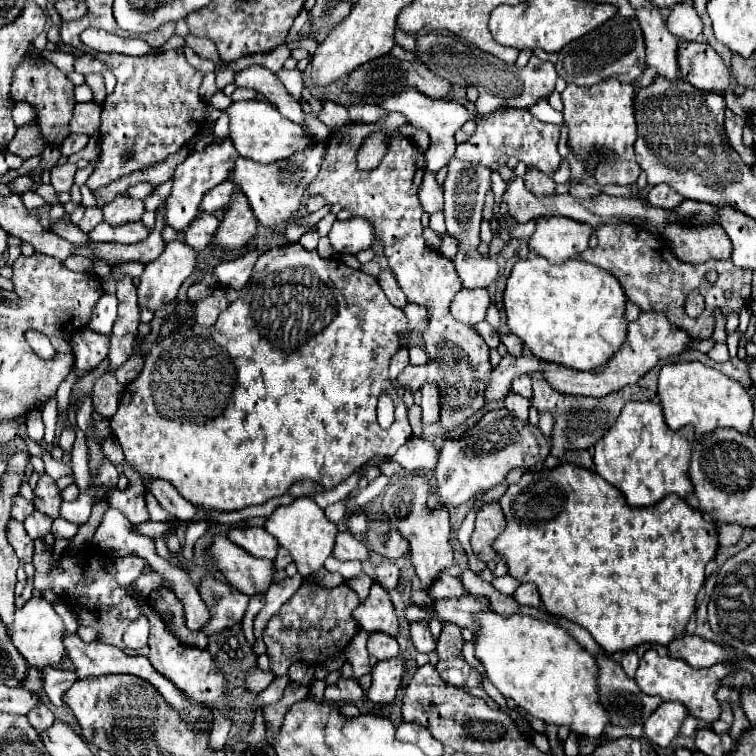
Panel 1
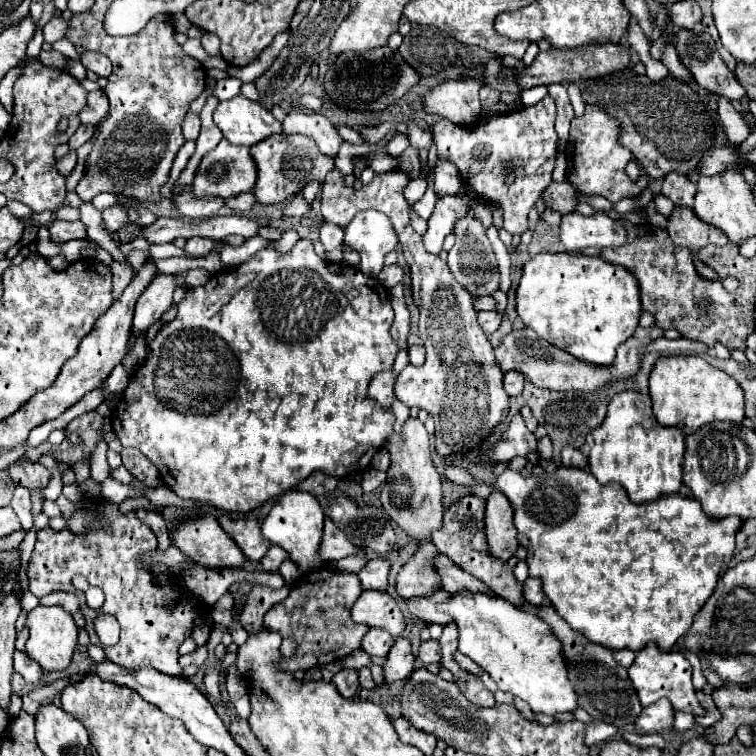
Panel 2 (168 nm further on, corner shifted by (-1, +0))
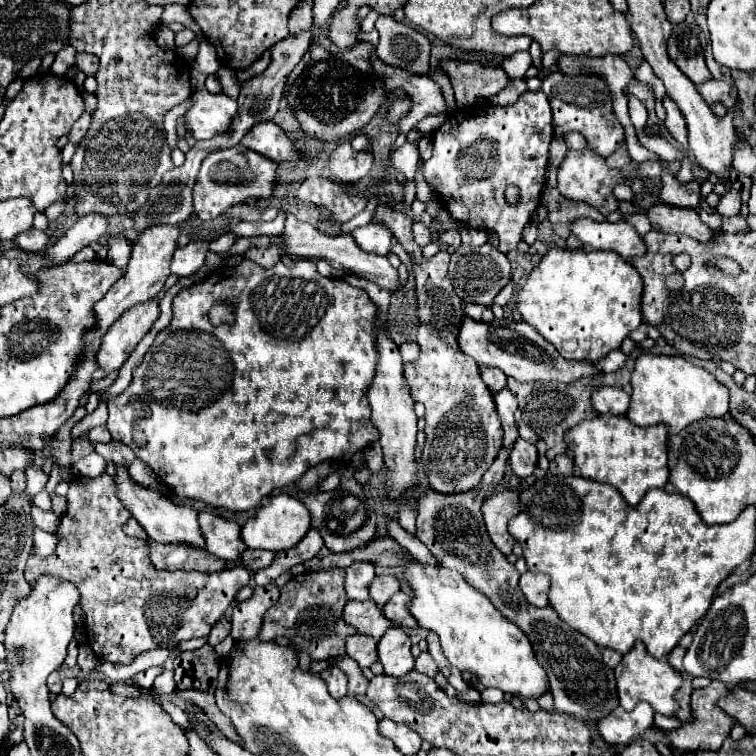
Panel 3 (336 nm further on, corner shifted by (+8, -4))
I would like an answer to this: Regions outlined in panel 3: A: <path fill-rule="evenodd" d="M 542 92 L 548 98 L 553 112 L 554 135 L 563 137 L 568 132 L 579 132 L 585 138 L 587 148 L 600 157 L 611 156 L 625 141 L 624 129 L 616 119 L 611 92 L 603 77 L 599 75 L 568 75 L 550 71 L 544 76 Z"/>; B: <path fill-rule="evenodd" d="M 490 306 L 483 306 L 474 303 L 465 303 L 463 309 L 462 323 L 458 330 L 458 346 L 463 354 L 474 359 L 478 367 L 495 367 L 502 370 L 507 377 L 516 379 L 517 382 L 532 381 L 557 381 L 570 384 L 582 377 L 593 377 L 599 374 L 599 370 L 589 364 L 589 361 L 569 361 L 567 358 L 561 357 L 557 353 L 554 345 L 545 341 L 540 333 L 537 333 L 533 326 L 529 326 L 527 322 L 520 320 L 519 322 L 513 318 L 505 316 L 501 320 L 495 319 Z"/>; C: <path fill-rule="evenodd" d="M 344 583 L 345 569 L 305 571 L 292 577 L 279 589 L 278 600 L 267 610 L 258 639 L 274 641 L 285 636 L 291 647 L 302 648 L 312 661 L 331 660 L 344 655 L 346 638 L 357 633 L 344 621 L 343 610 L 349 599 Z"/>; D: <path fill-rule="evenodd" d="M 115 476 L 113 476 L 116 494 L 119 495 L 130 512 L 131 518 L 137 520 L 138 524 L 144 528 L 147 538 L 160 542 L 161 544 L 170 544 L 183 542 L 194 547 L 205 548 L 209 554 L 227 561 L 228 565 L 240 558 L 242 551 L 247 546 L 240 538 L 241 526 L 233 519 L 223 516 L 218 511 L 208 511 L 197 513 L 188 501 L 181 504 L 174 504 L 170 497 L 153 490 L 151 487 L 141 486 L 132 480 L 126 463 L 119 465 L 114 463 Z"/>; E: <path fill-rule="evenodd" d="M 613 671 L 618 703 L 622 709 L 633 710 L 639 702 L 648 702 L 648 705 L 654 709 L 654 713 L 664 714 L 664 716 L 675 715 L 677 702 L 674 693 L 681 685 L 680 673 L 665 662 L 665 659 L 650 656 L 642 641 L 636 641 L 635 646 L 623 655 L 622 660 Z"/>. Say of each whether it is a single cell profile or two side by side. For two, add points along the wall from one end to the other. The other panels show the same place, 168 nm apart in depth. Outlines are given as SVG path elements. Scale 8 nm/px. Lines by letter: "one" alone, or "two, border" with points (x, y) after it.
A: one
B: two, border (463, 313), (478, 321), (494, 319)
C: one
D: two, border (198, 513), (197, 522), (205, 547)
E: one

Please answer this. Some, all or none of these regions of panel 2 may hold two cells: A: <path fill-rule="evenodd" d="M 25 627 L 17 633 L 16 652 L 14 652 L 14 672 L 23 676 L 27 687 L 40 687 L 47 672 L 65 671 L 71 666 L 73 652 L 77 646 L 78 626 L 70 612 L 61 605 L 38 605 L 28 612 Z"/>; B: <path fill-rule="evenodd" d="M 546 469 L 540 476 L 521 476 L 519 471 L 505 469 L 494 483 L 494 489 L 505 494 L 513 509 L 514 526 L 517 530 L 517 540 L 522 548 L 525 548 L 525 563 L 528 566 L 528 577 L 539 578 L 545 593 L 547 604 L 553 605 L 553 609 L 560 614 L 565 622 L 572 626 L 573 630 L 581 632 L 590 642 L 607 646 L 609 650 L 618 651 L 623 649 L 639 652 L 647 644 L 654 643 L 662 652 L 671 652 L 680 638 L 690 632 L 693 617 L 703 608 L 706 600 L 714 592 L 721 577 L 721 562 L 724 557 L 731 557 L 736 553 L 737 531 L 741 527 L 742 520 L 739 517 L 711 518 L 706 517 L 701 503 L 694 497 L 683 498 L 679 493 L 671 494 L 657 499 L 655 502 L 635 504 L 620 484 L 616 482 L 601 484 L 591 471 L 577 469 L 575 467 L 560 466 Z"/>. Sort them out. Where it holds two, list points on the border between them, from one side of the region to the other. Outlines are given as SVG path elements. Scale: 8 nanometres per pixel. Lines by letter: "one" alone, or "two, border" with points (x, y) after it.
A: two, border (16, 651), (22, 651), (31, 657), (40, 666), (44, 674)
B: one

